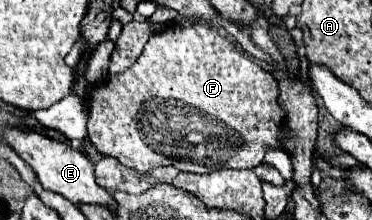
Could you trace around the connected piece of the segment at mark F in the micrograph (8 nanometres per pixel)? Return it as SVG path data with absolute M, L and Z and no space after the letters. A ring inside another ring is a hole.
M170 23L162 33L150 37L130 69L90 89L86 97L90 115L88 135L102 155L116 157L122 165L140 173L166 165L190 173L252 169L264 161L268 147L278 147L284 117L276 103L278 95L278 81L246 57L224 33L198 23L186 29Z

